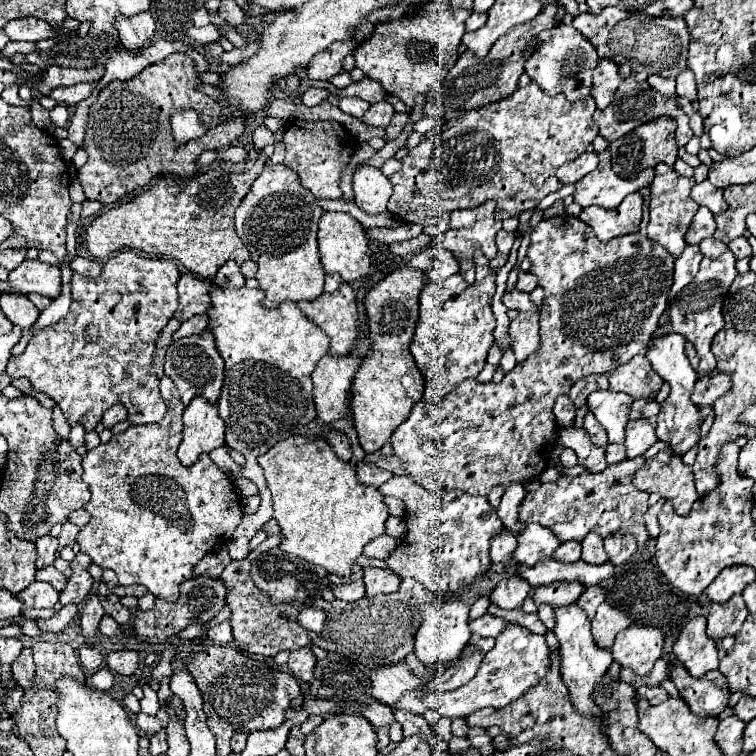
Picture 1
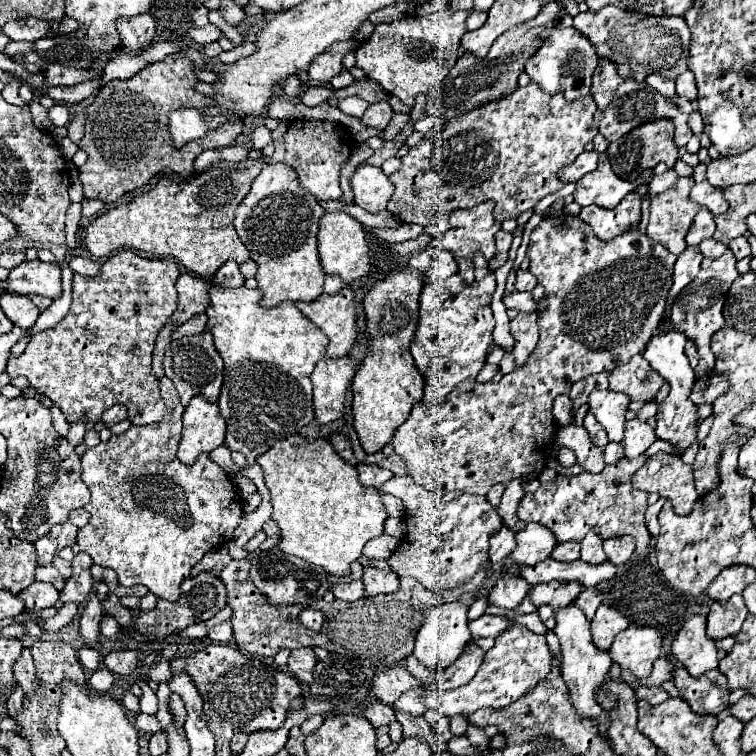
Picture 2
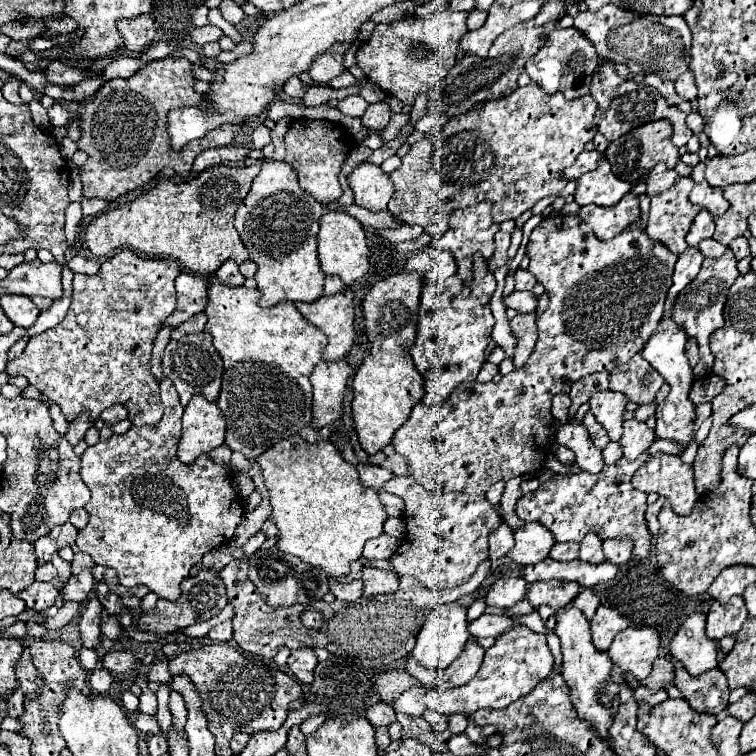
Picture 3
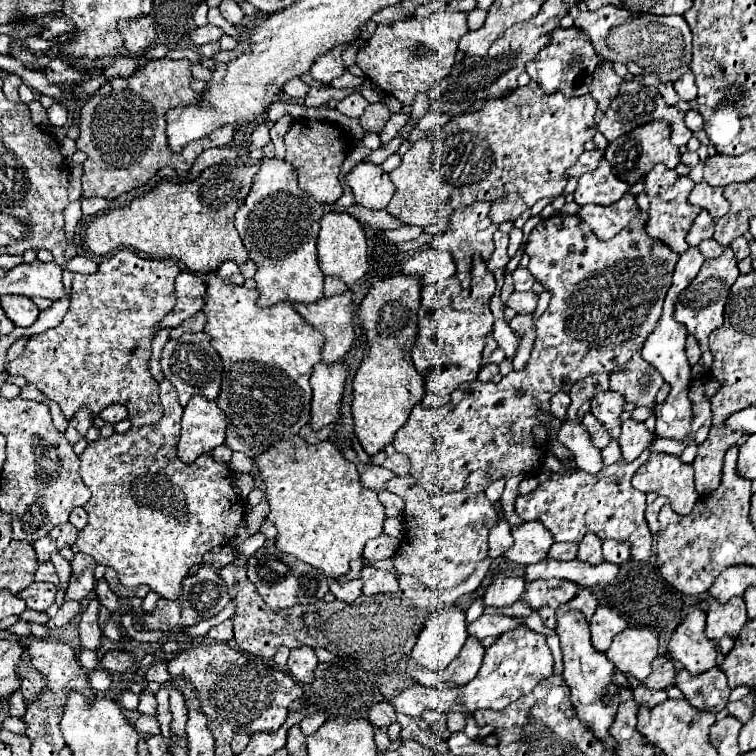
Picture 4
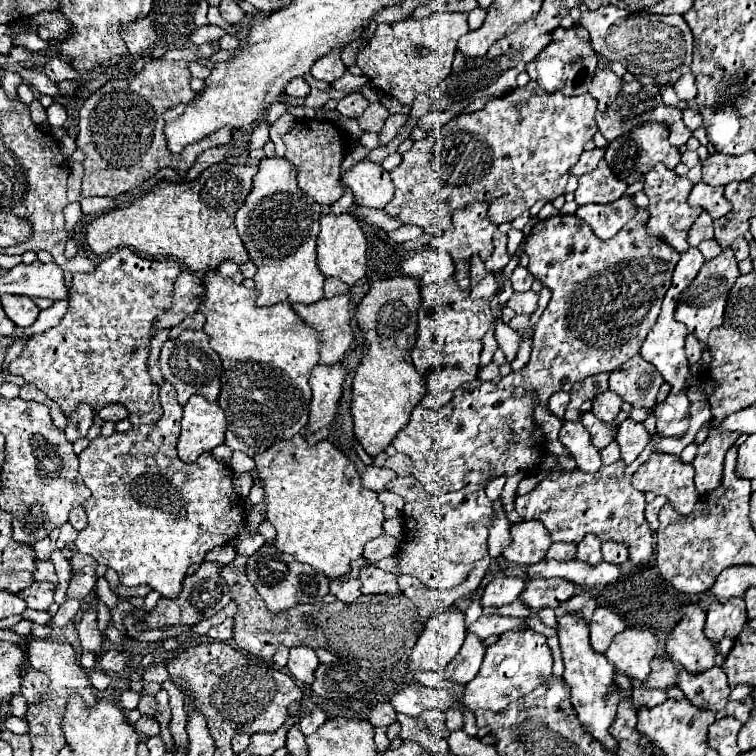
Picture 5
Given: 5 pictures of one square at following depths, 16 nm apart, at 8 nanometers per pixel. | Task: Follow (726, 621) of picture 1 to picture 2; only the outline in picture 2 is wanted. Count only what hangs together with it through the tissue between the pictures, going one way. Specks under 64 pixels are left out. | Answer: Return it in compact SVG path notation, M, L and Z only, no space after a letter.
M732 596L728 602L714 602L708 614L706 634L712 640L722 640L724 636L736 636L748 616L742 596Z

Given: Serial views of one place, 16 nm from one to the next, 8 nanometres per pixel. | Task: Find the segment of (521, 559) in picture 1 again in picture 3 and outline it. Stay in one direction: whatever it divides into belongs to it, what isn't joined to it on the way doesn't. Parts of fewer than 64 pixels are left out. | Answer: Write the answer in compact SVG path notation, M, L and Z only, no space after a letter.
M528 522L522 528L514 530L514 540L516 544L512 550L508 550L506 556L522 566L536 564L548 558L548 552L554 544L552 532L548 532L548 528L536 522Z

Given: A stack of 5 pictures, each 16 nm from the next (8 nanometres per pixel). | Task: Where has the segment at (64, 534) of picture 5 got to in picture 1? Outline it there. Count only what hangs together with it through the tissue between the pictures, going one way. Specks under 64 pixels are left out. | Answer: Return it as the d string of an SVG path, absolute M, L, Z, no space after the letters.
M66 522L66 524L62 524L62 532L60 532L60 536L58 536L58 542L60 542L60 548L64 548L64 546L74 546L76 544L76 534L78 534L78 526L74 526L74 524L70 524L70 522Z

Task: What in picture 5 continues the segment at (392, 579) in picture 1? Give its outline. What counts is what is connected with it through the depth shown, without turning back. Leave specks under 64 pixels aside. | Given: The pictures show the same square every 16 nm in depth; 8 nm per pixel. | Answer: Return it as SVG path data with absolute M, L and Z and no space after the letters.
M376 566L360 568L360 582L362 582L362 594L390 594L398 590L396 576Z

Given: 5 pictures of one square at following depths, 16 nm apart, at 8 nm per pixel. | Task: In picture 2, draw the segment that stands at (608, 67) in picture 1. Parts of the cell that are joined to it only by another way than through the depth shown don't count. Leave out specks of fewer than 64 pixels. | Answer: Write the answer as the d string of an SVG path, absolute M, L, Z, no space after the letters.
M602 60L594 72L594 80L590 86L590 94L596 100L600 110L608 108L620 82L622 82L622 78L616 74L616 66L610 60Z

